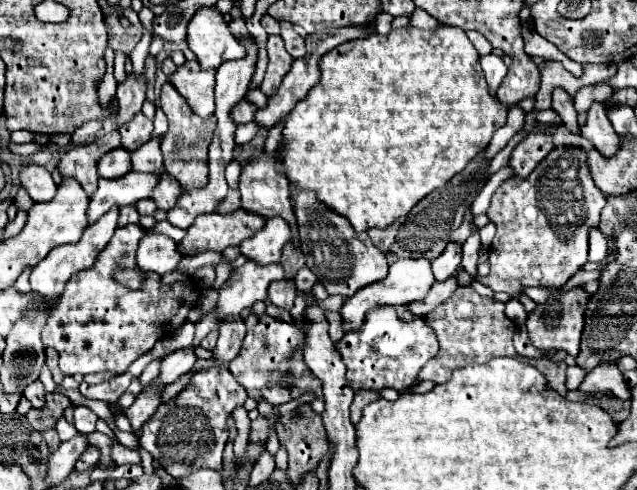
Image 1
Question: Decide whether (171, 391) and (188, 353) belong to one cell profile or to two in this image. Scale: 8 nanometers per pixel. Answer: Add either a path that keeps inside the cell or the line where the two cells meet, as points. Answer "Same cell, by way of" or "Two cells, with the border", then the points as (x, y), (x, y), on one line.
Two cells, with the border (165, 386), (175, 383), (179, 378), (182, 378), (186, 373), (189, 373), (194, 368)

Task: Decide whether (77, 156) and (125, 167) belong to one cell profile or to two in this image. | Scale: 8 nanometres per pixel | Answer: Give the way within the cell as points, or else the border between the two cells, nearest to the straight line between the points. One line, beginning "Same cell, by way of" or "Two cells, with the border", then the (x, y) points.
Two cells, with the border (99, 178), (98, 163), (102, 160), (102, 157), (106, 156), (106, 153), (112, 151), (114, 146)

